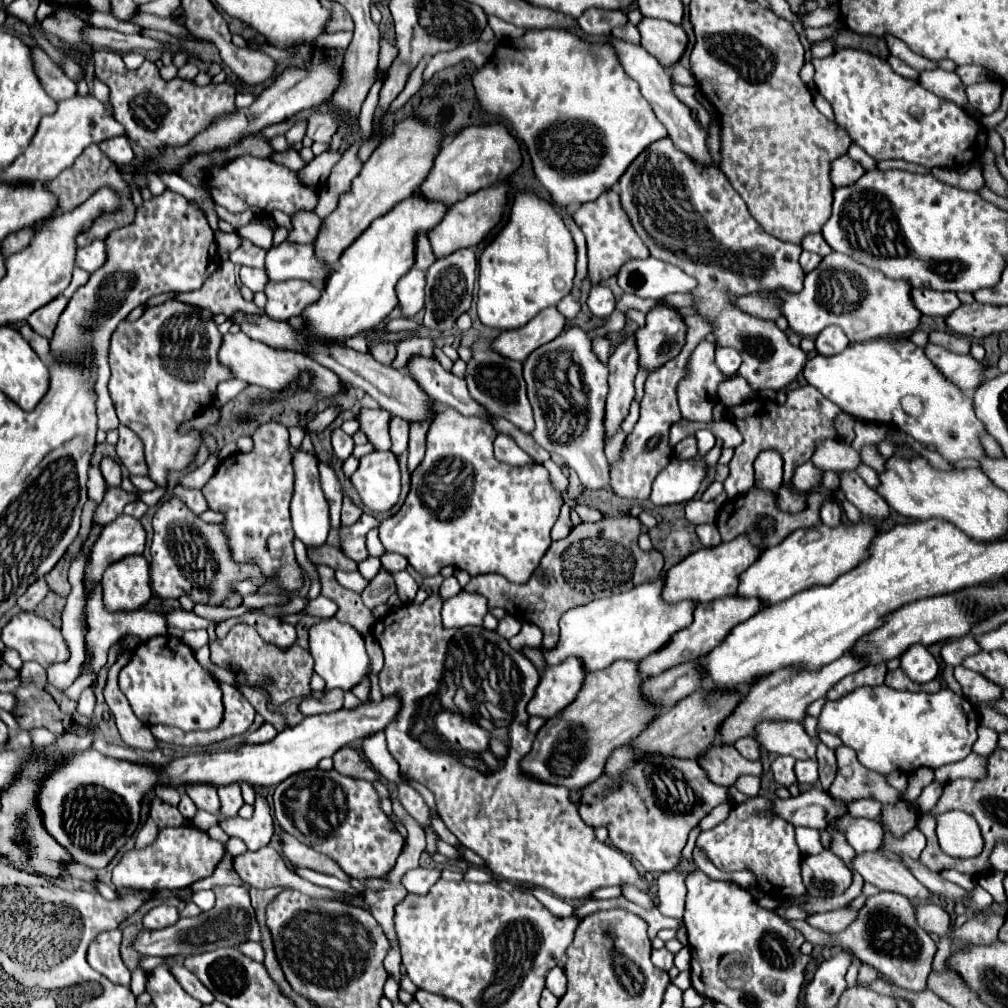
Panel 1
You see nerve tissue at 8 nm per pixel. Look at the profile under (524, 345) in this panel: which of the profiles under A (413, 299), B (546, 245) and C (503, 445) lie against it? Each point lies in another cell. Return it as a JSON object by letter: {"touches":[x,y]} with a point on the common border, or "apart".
{"A":"apart","B":{"touches":[529,321]},"C":"apart"}

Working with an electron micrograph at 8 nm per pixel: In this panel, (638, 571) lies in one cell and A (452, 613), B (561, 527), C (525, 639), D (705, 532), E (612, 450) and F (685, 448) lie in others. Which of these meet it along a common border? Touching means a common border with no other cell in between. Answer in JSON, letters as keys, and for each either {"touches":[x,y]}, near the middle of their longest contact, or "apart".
{"A":{"touches":[480,595]},"B":{"touches":[563,537]},"C":{"touches":[538,627]},"D":"apart","E":"apart","F":"apart"}

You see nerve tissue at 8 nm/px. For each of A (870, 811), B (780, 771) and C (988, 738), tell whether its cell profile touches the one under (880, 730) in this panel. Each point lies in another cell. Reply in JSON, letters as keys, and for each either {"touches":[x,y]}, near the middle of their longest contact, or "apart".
{"A":"apart","B":"apart","C":{"touches":[976,738]}}

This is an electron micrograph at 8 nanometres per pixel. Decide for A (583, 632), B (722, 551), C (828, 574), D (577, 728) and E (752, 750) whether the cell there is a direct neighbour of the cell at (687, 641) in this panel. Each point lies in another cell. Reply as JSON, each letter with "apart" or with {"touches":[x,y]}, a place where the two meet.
{"A":{"touches":[671,637]},"B":{"touches":[715,599]},"C":{"touches":[750,598]},"D":{"touches":[638,672]},"E":"apart"}

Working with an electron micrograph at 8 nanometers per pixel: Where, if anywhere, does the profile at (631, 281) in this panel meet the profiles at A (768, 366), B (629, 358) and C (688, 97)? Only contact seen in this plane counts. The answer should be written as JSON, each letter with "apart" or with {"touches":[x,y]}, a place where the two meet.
{"A":{"touches":[678,267]},"B":"apart","C":"apart"}

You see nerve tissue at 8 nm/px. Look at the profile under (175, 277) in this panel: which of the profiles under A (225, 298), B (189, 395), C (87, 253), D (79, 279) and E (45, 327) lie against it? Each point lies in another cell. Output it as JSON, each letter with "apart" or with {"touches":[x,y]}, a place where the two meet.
{"A":{"touches":[202,284]},"B":{"touches":[109,374]},"C":{"touches":[106,260]},"D":{"touches":[80,286]},"E":{"touches":[58,318]}}

